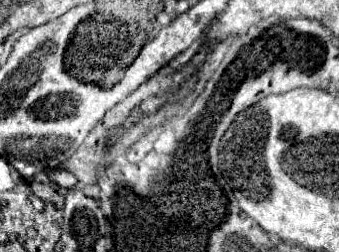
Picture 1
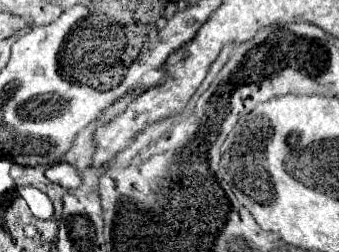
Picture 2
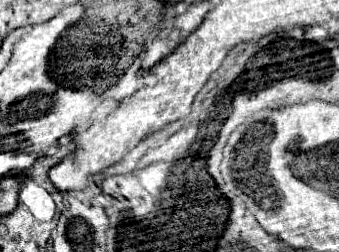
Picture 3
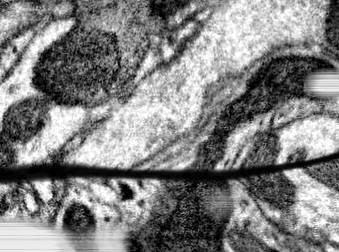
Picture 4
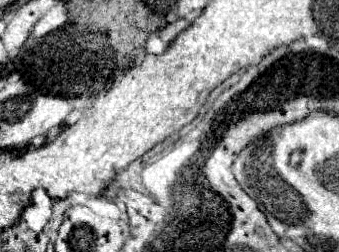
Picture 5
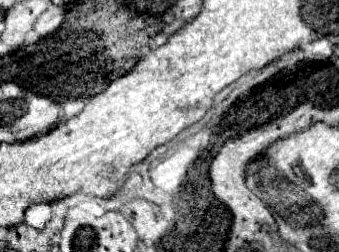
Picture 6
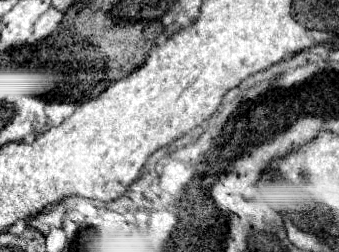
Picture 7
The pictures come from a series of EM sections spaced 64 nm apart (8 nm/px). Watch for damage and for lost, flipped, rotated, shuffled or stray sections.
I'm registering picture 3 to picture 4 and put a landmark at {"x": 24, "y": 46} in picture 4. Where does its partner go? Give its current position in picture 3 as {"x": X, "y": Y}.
{"x": 24, "y": 34}

